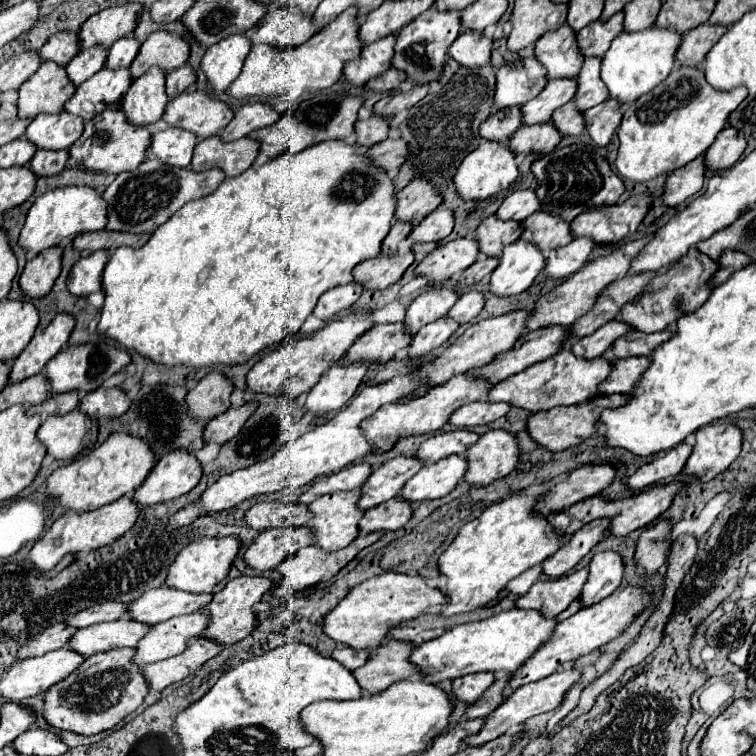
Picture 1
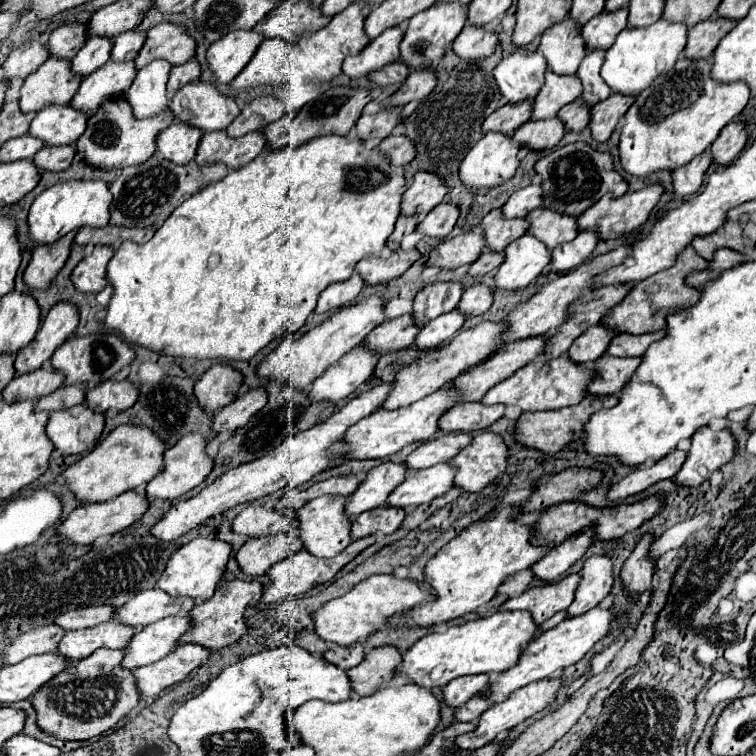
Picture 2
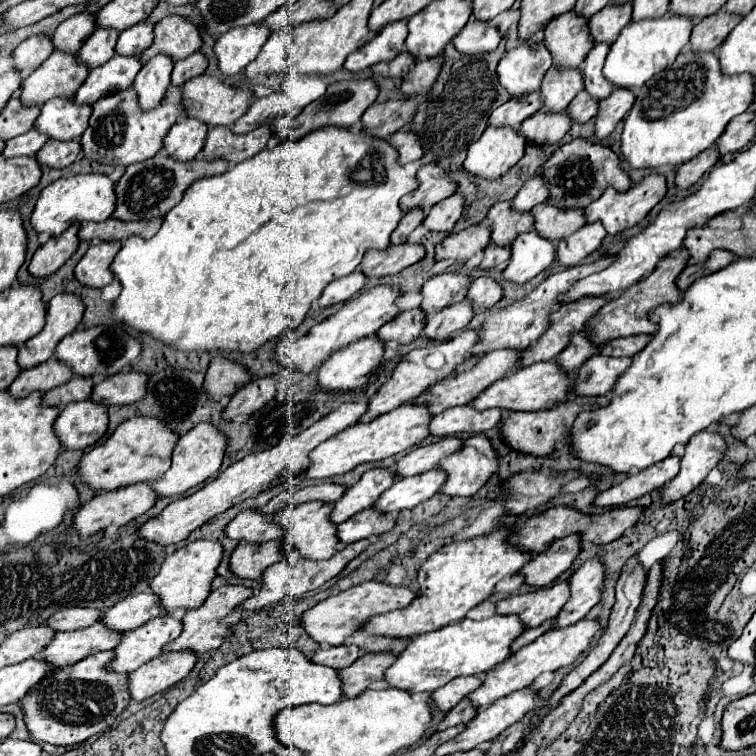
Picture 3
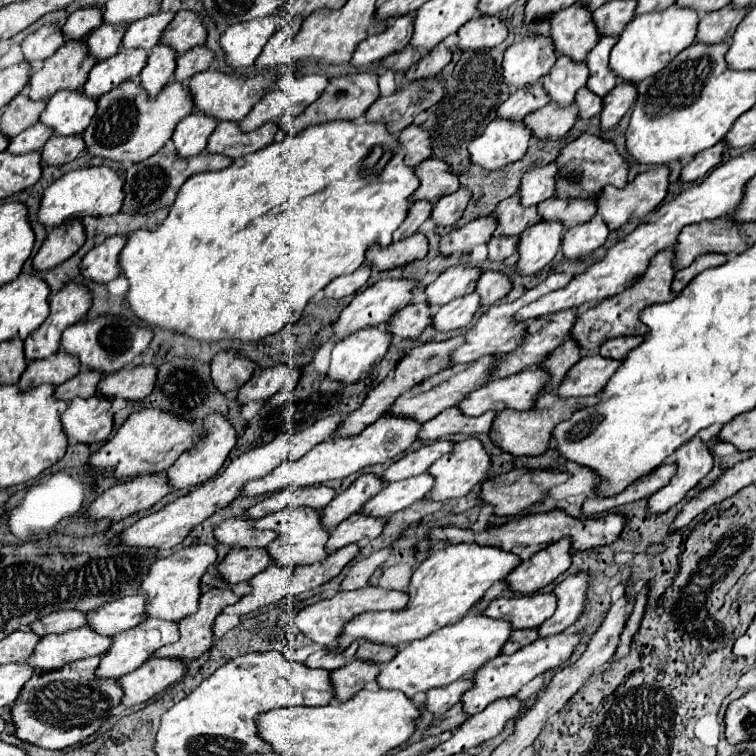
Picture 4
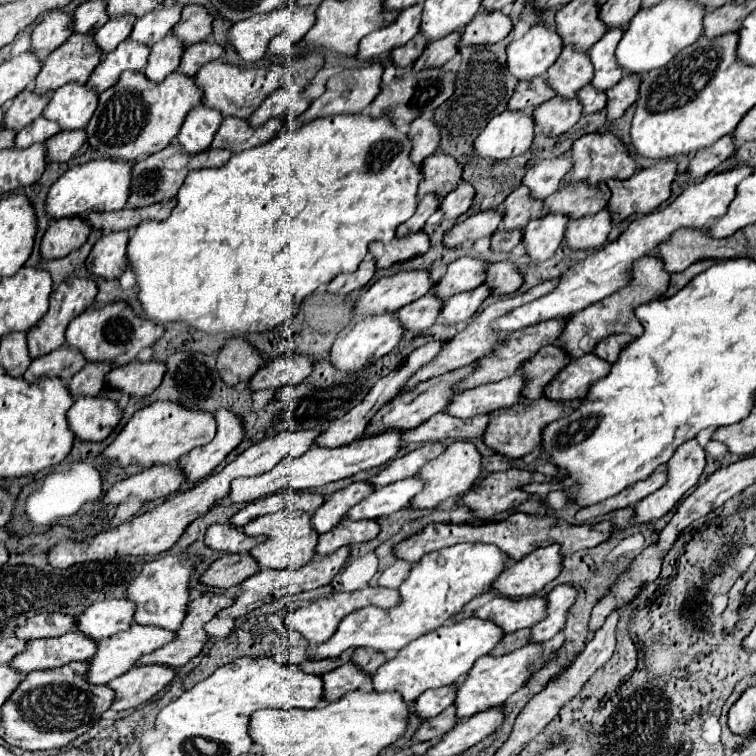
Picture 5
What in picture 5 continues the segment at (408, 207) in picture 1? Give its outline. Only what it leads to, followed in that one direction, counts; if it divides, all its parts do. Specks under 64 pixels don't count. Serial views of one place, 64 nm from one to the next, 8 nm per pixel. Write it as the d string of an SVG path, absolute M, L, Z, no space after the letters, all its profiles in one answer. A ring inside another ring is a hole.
M432 154L422 162L424 180L420 182L420 196L436 192L440 198L444 198L448 192L452 192L460 180L462 180L462 164L448 154Z

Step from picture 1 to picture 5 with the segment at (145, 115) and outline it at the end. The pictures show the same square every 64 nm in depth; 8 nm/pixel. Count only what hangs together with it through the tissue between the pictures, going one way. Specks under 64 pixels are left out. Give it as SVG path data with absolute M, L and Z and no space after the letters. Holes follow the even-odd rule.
M170 32L150 48L150 58L144 68L144 74L152 82L164 80L168 74L178 70L182 54L184 54L184 42Z

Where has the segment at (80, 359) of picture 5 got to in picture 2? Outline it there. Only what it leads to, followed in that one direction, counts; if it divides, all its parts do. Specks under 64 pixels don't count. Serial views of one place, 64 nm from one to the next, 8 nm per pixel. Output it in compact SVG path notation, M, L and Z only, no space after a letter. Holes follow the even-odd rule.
M42 366L28 374L18 374L2 392L6 402L18 402L28 398L42 398L52 394L64 384L64 376L56 372L52 366Z

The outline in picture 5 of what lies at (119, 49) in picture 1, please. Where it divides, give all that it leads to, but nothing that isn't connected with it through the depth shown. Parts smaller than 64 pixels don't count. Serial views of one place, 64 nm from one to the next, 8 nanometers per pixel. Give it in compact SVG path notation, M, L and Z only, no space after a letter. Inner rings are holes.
M172 4L170 8L166 8L166 6L154 8L152 12L148 12L136 20L134 30L130 34L130 40L142 42L146 46L156 44L180 22L180 14L182 14L180 4Z

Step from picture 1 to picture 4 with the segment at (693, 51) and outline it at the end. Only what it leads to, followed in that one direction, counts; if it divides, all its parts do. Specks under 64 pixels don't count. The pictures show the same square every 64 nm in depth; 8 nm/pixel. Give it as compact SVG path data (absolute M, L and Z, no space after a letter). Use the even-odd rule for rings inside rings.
M724 6L724 10L708 12L700 18L698 24L698 36L696 42L716 44L722 40L730 40L738 24L744 20L744 16L750 12L750 8L732 8Z

